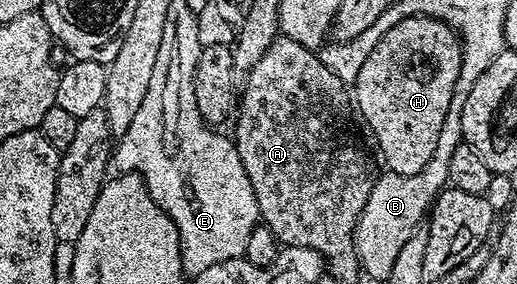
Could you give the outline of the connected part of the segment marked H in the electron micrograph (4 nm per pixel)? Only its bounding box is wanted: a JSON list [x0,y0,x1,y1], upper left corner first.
[353,17,463,175]

